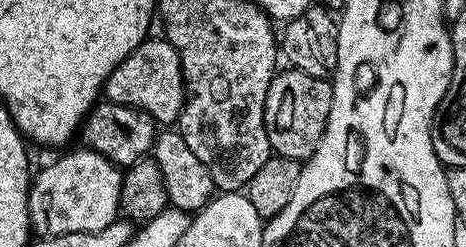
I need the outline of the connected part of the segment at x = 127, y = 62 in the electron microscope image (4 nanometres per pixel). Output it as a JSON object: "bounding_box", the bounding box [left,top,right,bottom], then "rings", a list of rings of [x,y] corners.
{"bounding_box":[103,38,185,124],"rings":[[[146,38],[144,43],[138,45],[114,69],[111,77],[105,82],[103,91],[114,103],[124,103],[126,107],[146,111],[153,118],[154,124],[176,124],[178,117],[181,116],[181,106],[185,103],[185,82],[179,53],[166,38],[161,40]]]}

